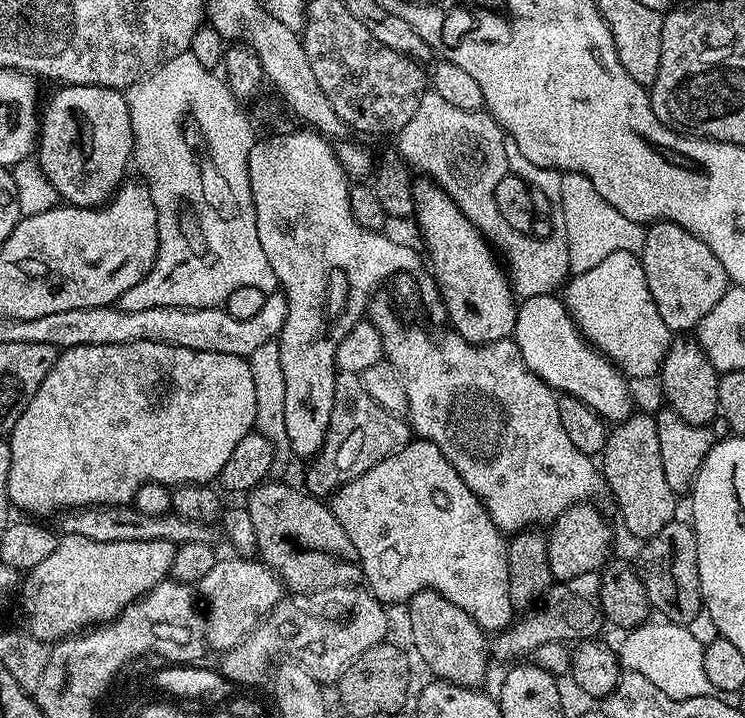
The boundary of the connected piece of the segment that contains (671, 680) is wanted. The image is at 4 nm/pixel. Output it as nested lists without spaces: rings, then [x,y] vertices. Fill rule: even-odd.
[[[649,622],[640,627],[631,629],[628,636],[618,647],[620,667],[631,670],[650,678],[662,694],[672,700],[685,700],[699,696],[713,695],[714,689],[710,686],[710,678],[706,678],[706,669],[702,666],[704,644],[691,631],[691,627],[671,622]]]

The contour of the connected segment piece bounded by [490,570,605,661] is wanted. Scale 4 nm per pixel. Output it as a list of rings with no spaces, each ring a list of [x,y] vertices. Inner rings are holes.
[[[593,570],[578,574],[578,578],[553,583],[552,589],[544,595],[539,607],[525,616],[528,616],[525,620],[517,619],[507,630],[495,633],[490,644],[490,652],[495,659],[497,656],[500,660],[515,661],[517,658],[527,657],[538,646],[542,646],[542,642],[551,640],[579,642],[599,637],[600,624],[605,623],[600,597],[600,572]]]

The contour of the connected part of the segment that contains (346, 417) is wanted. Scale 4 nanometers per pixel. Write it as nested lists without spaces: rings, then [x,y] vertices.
[[[337,371],[330,422],[324,445],[309,463],[313,464],[308,468],[307,491],[319,498],[335,493],[342,485],[378,466],[378,462],[382,462],[390,454],[405,448],[413,436],[407,419],[382,410],[382,406],[378,406],[378,402],[374,402],[374,398],[366,394],[366,386],[362,386],[360,373]]]

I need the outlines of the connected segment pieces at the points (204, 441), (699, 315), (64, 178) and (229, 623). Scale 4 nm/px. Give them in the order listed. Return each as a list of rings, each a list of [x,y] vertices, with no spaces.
[[[149,340],[126,342],[125,344],[103,344],[102,346],[74,346],[73,348],[66,348],[57,355],[50,374],[46,374],[42,386],[38,386],[38,394],[34,394],[34,398],[30,398],[30,406],[26,406],[26,410],[22,410],[22,418],[18,418],[18,422],[14,422],[11,433],[7,437],[8,449],[10,450],[8,496],[11,500],[11,507],[16,510],[21,508],[24,511],[21,513],[27,514],[32,518],[48,518],[44,516],[52,518],[59,513],[67,512],[70,508],[85,508],[86,506],[94,506],[95,504],[131,505],[135,501],[138,490],[150,482],[158,482],[159,484],[169,486],[175,486],[177,484],[207,484],[219,477],[222,466],[226,466],[226,461],[230,459],[230,453],[236,449],[238,442],[242,442],[242,438],[246,438],[246,434],[253,431],[255,427],[256,403],[254,402],[254,374],[250,374],[250,366],[245,357],[235,356],[234,354],[210,354],[202,350],[186,350],[182,346],[170,346],[169,344],[150,342]]]
[[[658,220],[645,231],[644,250],[639,258],[646,270],[654,306],[658,306],[662,322],[666,322],[674,334],[691,333],[729,290],[728,275],[722,262],[714,258],[714,250],[710,250],[706,242],[694,238],[690,230],[669,220]]]
[[[70,84],[57,89],[42,108],[35,155],[61,201],[77,208],[99,208],[116,195],[126,179],[124,171],[130,168],[132,127],[128,97],[121,89],[102,86]]]
[[[235,554],[229,557],[229,560],[217,559],[216,565],[198,585],[199,599],[206,609],[208,646],[217,654],[223,654],[238,646],[238,642],[249,636],[282,599],[282,581],[267,564],[256,558]]]

